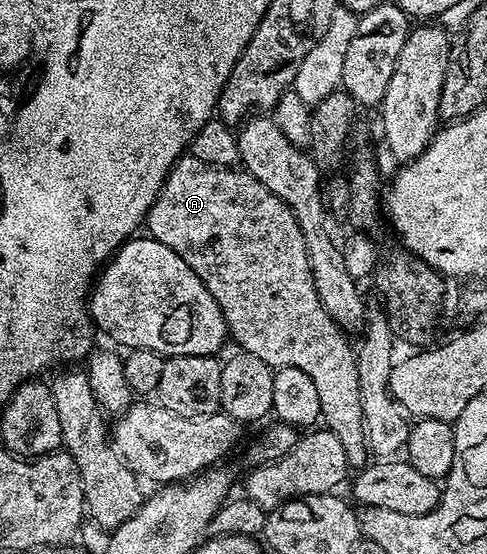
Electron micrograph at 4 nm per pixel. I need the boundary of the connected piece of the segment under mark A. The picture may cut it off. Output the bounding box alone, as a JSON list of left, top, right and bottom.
[147,155,371,471]

